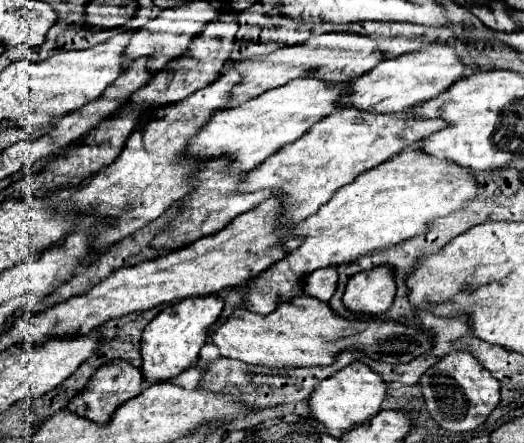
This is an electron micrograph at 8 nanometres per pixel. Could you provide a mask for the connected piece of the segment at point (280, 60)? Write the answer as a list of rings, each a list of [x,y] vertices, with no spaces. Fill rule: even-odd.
[[[305,44],[285,46],[285,48],[279,48],[271,54],[267,54],[267,56],[243,58],[243,60],[235,62],[235,68],[241,74],[241,80],[239,80],[239,84],[233,86],[229,106],[239,106],[243,102],[247,102],[249,98],[257,98],[259,94],[263,94],[271,88],[285,86],[287,82],[307,76],[309,72],[315,72],[317,76],[321,76],[321,80],[329,80],[331,84],[337,84],[337,80],[353,80],[353,78],[369,72],[381,60],[383,60],[383,56],[379,52],[371,52],[371,54],[367,54],[367,52],[335,52],[335,50],[325,50],[325,48],[309,48]]]

